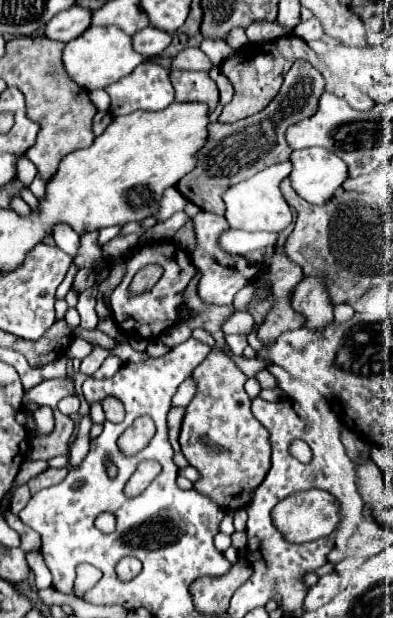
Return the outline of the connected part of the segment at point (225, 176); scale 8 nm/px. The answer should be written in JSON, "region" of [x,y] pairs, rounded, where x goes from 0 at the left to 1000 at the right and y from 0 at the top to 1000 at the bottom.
{"region":[[[756,99],[720,131],[705,157],[654,186],[623,189],[598,199],[537,199],[532,202],[532,225],[527,235],[501,248],[501,270],[471,283],[450,306],[466,312],[466,319],[486,328],[496,328],[517,341],[537,341],[552,348],[573,345],[567,312],[623,293],[628,286],[644,286],[649,280],[669,277],[684,267],[715,264],[740,254],[746,241],[735,241],[735,231],[725,228],[725,209],[730,202],[746,202],[756,196],[786,193],[807,180],[807,163],[822,150],[827,131],[822,121],[786,105],[781,99]]]}

